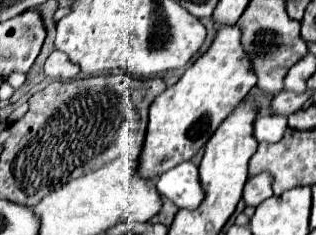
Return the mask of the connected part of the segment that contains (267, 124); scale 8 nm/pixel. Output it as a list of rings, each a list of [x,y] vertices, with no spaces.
[[[274,115],[258,117],[254,121],[254,137],[256,137],[256,141],[268,141],[268,143],[280,141],[286,125],[288,125],[288,121],[284,117],[274,117]]]

